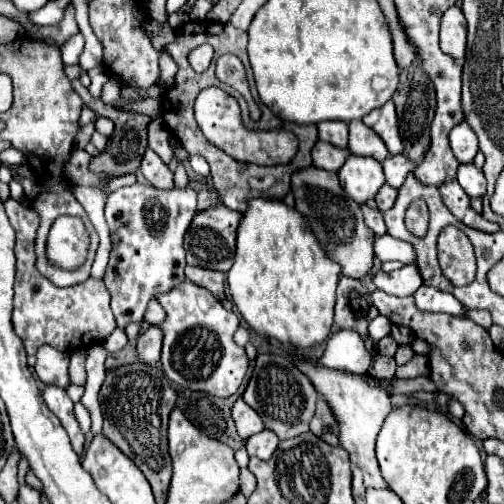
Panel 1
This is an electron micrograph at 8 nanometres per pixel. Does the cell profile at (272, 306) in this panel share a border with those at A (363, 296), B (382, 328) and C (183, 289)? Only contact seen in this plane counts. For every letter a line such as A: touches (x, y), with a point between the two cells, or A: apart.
A: touches (335, 298)
B: apart
C: touches (238, 314)

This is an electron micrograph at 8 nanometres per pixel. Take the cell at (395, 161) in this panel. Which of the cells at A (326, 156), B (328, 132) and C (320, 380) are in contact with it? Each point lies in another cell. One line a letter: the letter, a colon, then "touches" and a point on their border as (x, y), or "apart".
A: apart
B: apart
C: apart

